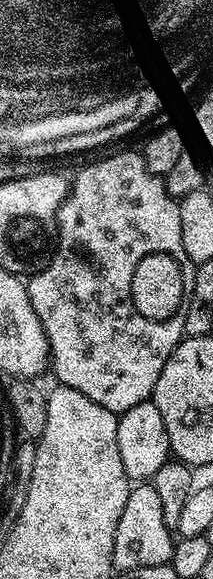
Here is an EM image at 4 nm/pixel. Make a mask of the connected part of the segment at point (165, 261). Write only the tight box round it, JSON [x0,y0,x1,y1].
[26,151,196,415]

